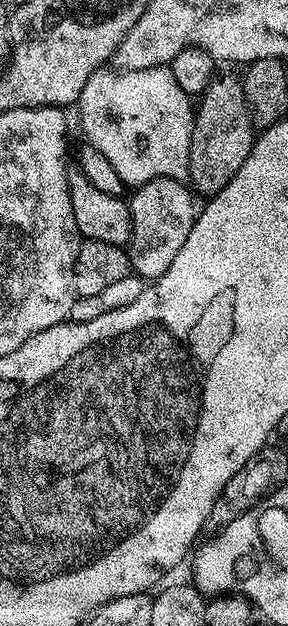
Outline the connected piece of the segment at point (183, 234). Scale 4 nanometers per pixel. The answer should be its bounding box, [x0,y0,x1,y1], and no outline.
[126,176,198,278]

